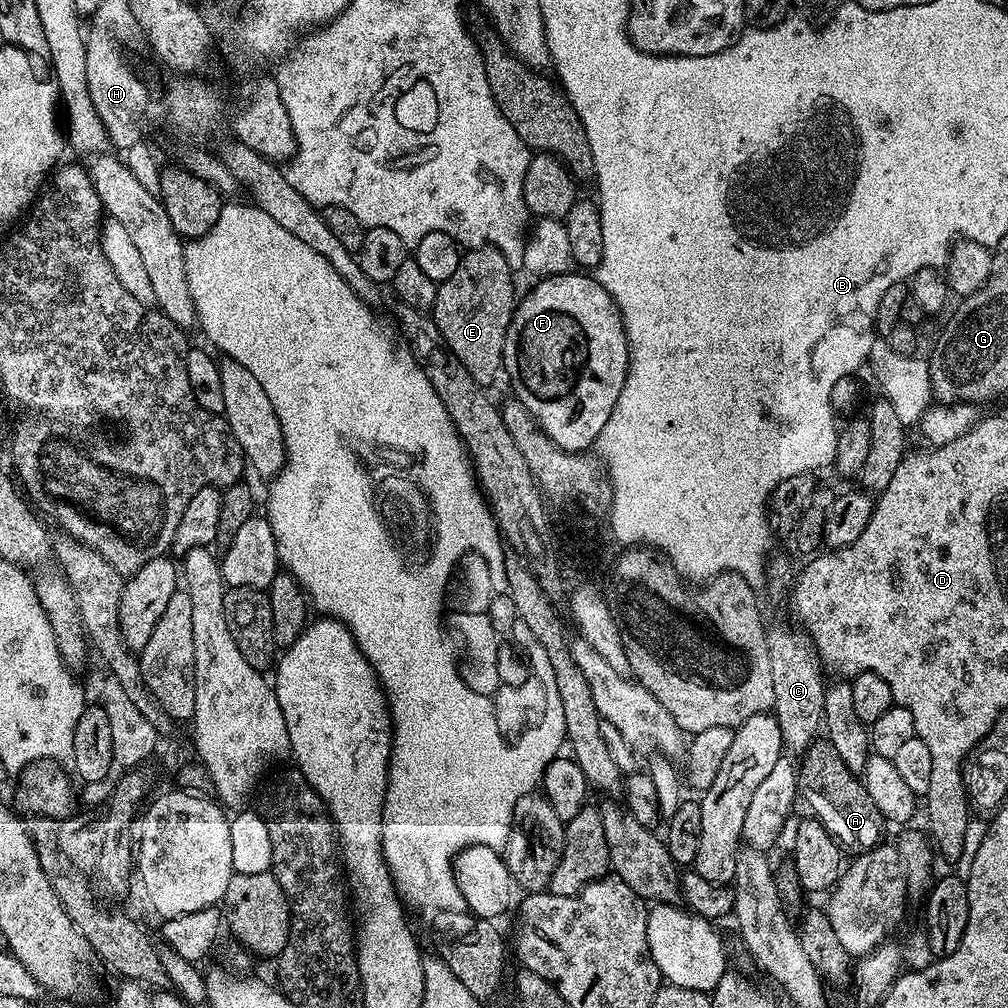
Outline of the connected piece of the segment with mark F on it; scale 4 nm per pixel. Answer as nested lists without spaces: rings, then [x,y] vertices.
[[[575,271],[537,279],[536,285],[519,297],[506,330],[502,372],[512,383],[511,395],[530,410],[541,430],[562,450],[584,454],[602,434],[602,426],[606,426],[622,386],[626,386],[628,339],[611,294],[591,275]]]

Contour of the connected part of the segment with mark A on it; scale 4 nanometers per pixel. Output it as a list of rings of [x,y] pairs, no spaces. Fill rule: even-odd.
[[[817,738],[802,754],[798,764],[800,783],[798,796],[808,803],[808,808],[815,819],[826,826],[841,849],[852,851],[852,854],[868,852],[881,843],[880,824],[882,817],[878,806],[874,806],[874,798],[866,790],[863,779],[857,773],[851,772],[842,762],[838,750],[827,738]]]

